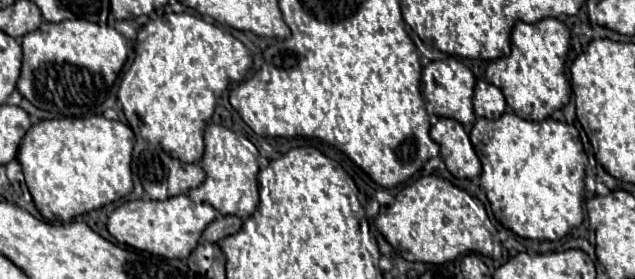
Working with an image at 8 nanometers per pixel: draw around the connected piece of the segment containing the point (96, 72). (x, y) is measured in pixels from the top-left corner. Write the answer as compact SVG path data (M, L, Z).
M84 19L42 23L22 39L22 67L18 91L38 109L60 117L86 117L104 99L122 71L128 45L124 35Z

